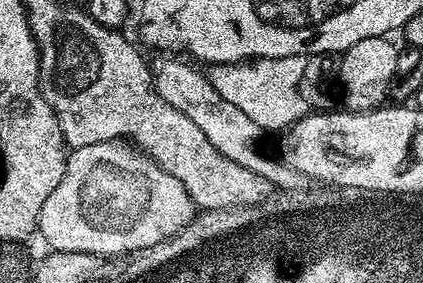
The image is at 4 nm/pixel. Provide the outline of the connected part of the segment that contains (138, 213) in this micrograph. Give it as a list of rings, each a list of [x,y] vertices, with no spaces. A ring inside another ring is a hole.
[[[121,139],[73,148],[66,161],[64,177],[60,177],[60,185],[48,193],[48,201],[44,201],[40,209],[37,230],[40,235],[42,231],[46,238],[47,248],[50,251],[117,257],[172,237],[175,228],[183,227],[182,223],[193,216],[190,214],[193,199],[176,177],[163,175],[157,164],[133,143]]]

